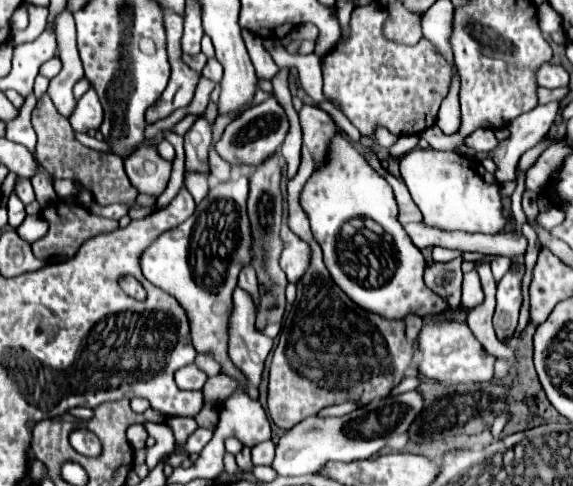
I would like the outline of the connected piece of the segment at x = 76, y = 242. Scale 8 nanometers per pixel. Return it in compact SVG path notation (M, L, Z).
M58 200L54 204L48 204L46 208L40 210L40 216L48 222L48 232L46 236L42 236L36 244L32 246L42 246L42 250L48 250L50 256L56 256L56 254L66 254L66 256L74 256L76 250L82 246L84 240L100 234L100 232L112 232L118 228L118 222L116 220L108 220L104 216L96 216L92 214L88 208L84 208L82 204L76 204L76 202L66 202L66 200Z

